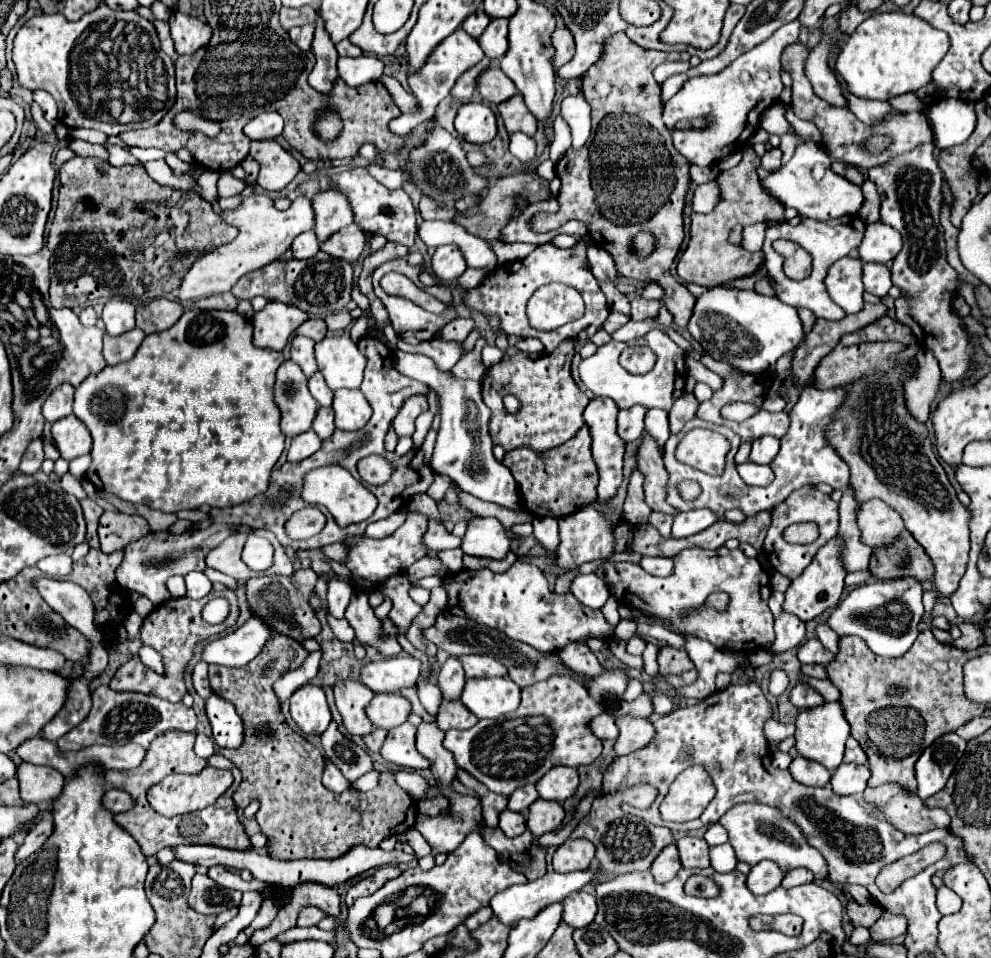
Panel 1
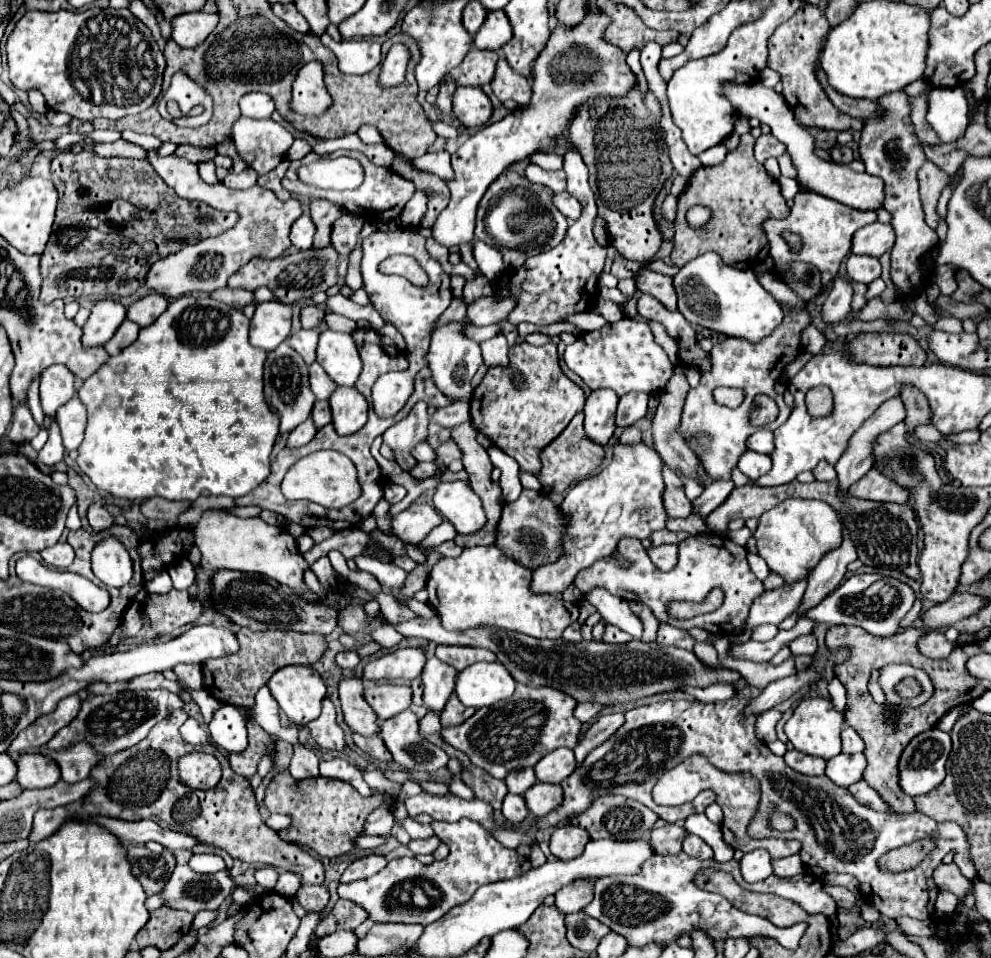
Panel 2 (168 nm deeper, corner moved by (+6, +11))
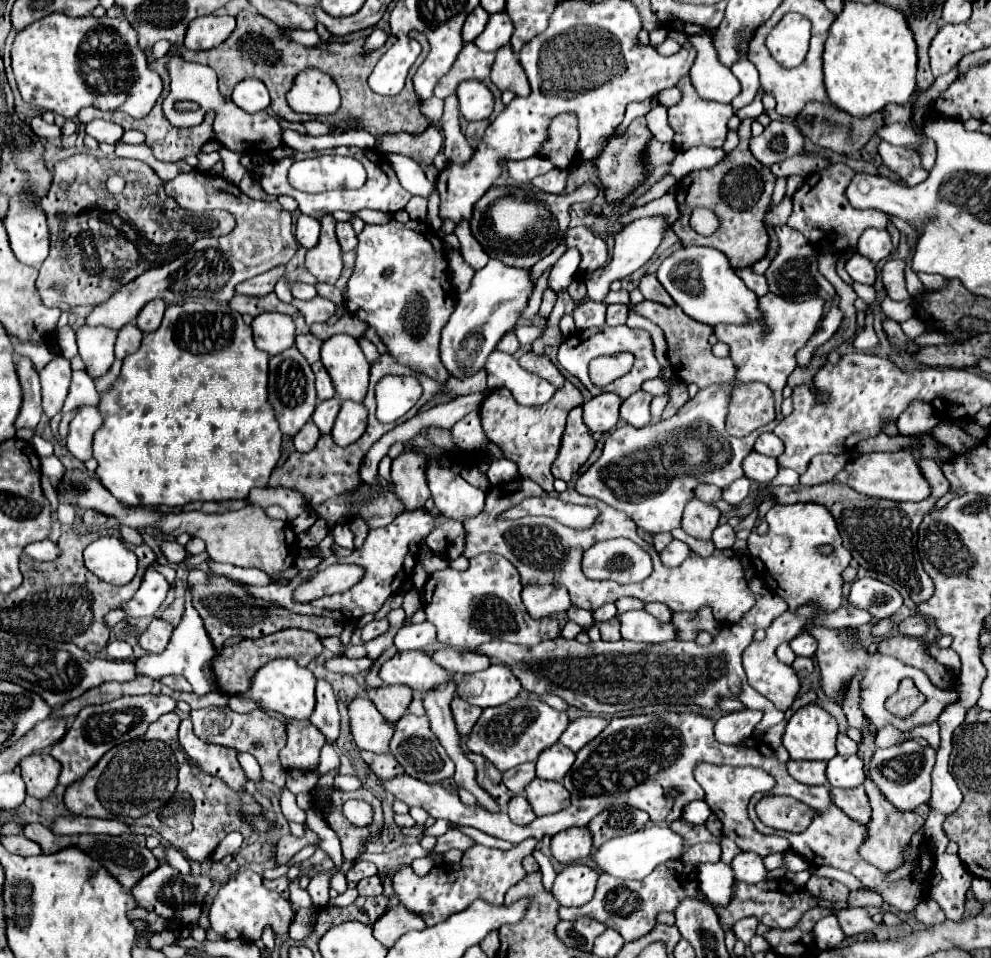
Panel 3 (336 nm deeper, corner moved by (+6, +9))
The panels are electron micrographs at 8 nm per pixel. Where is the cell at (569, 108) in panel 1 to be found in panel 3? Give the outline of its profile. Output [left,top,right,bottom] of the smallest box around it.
[565,226,607,278]

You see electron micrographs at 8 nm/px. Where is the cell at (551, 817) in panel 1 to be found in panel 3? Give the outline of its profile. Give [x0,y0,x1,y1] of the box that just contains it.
[525,778,569,816]

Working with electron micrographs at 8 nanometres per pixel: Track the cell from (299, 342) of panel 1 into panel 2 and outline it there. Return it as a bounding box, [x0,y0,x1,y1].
[287,330,317,364]

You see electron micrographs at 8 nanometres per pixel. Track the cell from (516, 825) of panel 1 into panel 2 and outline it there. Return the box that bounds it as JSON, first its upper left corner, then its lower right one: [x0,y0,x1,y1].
[503,794,527,824]

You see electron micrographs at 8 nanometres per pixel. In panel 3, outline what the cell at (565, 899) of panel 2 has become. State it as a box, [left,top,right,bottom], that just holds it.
[551,864,599,906]

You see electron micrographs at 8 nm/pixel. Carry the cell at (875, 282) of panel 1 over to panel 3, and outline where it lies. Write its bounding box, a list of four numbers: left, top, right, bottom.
[845,254,875,284]

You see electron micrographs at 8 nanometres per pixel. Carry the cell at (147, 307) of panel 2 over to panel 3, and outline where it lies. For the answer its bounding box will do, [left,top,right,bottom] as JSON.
[135,300,167,332]

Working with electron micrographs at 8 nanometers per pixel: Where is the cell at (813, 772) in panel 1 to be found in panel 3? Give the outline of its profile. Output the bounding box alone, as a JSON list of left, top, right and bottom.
[787,760,827,786]

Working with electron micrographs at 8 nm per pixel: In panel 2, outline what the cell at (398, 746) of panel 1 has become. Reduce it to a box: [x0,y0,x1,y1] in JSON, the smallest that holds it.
[379,710,449,772]

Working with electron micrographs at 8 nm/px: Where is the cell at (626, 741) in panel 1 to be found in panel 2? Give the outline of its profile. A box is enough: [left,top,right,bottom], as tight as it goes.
[575,714,625,764]

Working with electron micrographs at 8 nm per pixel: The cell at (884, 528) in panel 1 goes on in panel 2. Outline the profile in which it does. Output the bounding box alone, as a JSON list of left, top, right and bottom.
[849,468,907,504]

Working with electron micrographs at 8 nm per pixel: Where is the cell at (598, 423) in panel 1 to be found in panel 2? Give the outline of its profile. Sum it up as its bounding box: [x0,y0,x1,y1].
[585,390,617,446]

